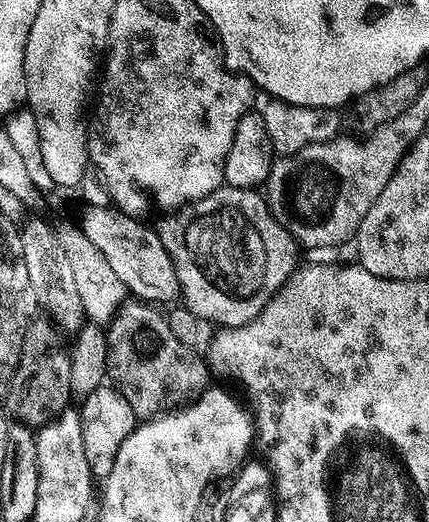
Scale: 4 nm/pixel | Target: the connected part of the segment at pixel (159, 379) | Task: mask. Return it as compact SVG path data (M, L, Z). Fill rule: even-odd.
M130 300L119 309L117 317L112 322L113 328L124 330L118 339L109 343L106 369L109 381L132 404L135 415L139 419L149 420L157 418L163 412L169 412L183 404L189 403L207 389L212 378L208 369L208 362L197 353L197 349L180 344L176 336L166 324L156 324L154 320L148 322L152 328L152 336L136 338L138 318L154 318L159 311L153 305L141 300ZM148 352L148 354L146 354Z

